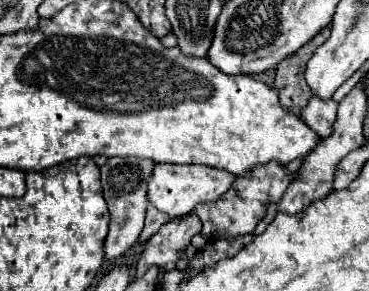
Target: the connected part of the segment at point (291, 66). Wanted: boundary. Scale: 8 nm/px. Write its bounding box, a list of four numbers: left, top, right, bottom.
[275,28,329,110]

